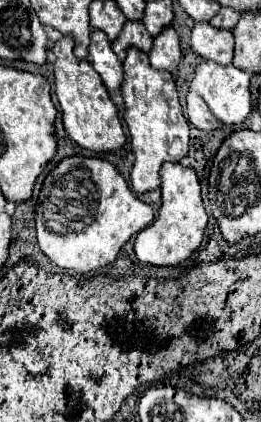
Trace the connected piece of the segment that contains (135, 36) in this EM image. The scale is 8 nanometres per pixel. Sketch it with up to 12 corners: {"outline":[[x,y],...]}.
{"outline":[[126,21],[124,31],[112,41],[124,59],[128,45],[148,53],[152,35],[142,21]]}

